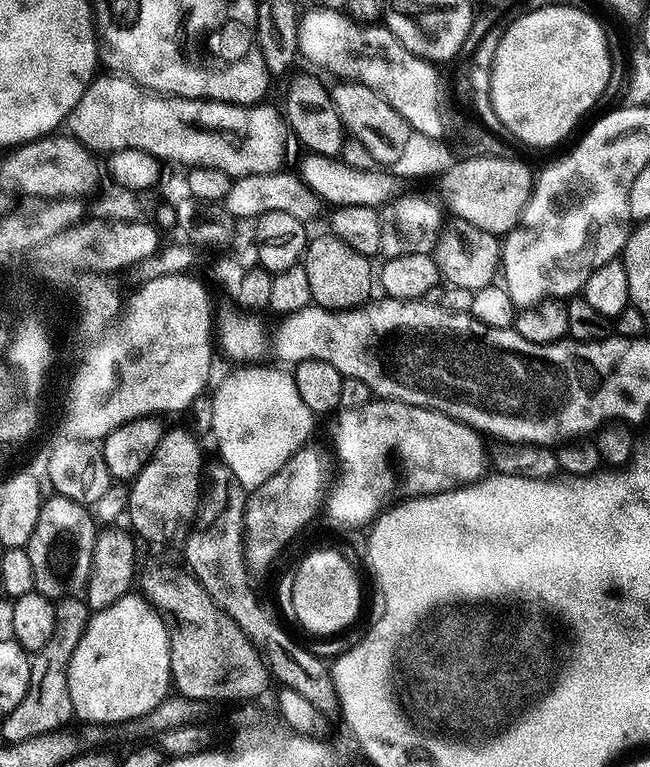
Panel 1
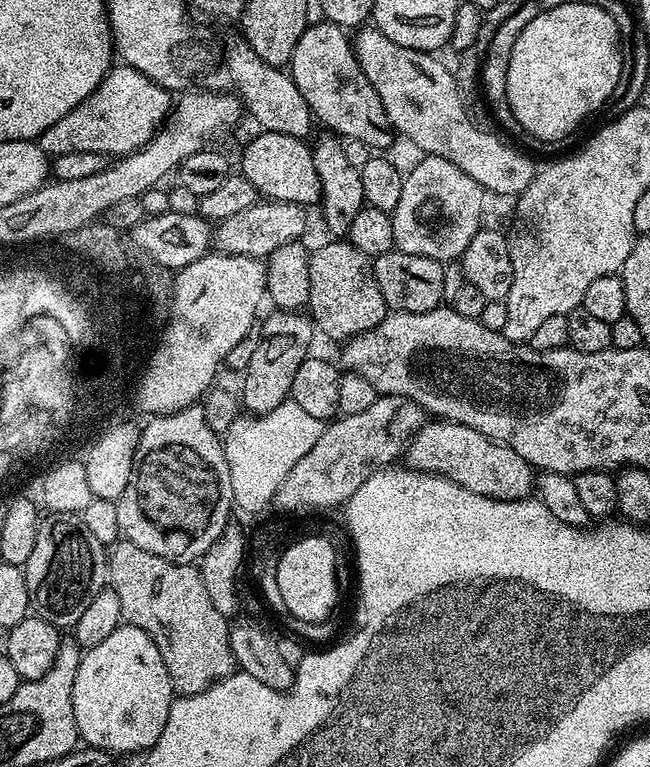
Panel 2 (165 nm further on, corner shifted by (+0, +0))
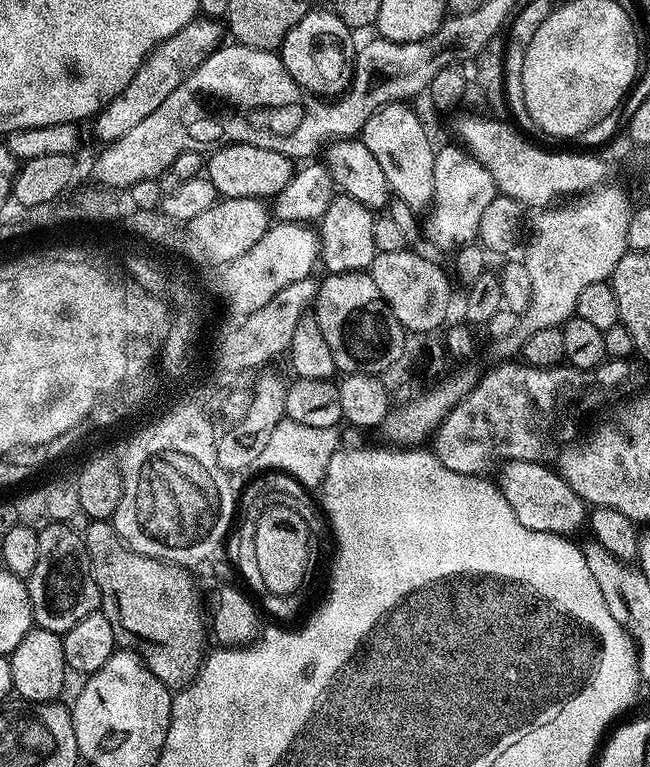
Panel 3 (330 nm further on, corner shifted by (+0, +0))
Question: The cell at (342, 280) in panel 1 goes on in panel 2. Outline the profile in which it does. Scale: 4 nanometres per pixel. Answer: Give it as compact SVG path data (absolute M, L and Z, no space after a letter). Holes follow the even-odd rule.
M336 238L331 242L333 244L324 244L309 255L310 298L306 308L312 311L311 323L319 331L321 328L326 335L344 342L381 324L390 309L384 303L382 290L378 290L372 260L343 239Z

